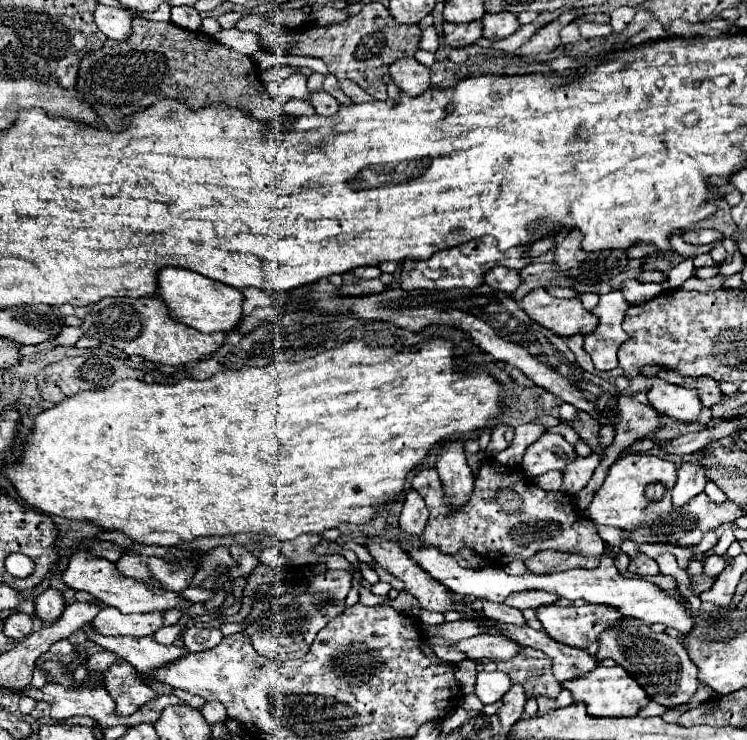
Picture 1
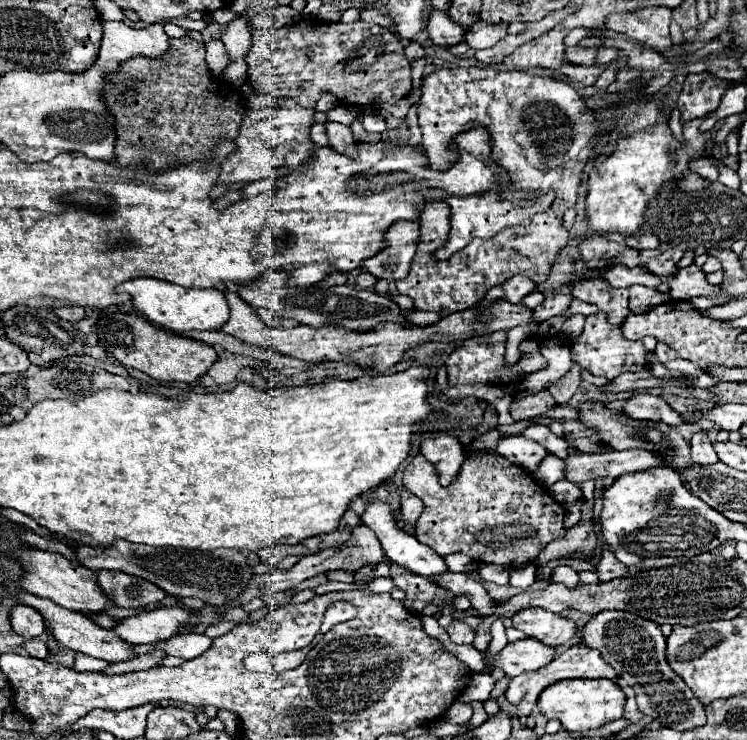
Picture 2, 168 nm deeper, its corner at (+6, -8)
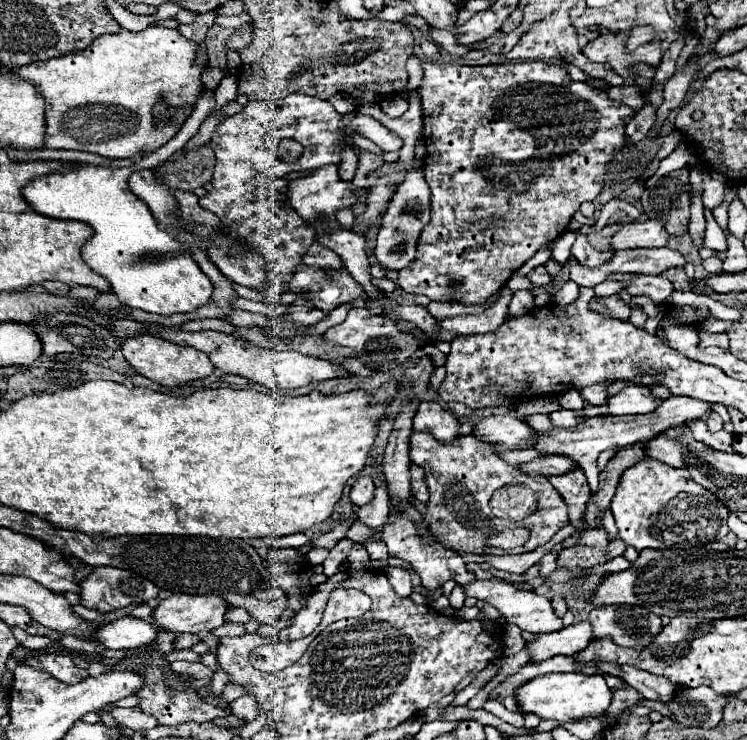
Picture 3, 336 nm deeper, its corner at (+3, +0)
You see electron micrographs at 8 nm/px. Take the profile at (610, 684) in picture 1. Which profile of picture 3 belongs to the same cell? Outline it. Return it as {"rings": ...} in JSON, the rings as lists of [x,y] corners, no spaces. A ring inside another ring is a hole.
{"rings":[[[569,672],[569,674],[543,674],[539,678],[533,678],[525,684],[521,684],[515,690],[517,706],[521,714],[537,714],[539,718],[545,720],[559,720],[559,722],[569,722],[569,720],[581,720],[581,718],[591,718],[591,716],[601,716],[611,702],[613,692],[605,684],[605,678],[599,676],[585,676],[579,672]]]}

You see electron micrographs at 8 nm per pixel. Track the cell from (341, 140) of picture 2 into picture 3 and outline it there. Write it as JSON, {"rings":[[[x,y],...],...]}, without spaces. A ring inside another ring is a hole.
{"rings":[[[361,152],[359,154],[359,176],[365,176],[365,172],[375,172],[375,170],[379,170],[381,166],[385,164],[385,160],[381,158],[381,156],[375,156],[375,154],[371,154],[371,152]]]}

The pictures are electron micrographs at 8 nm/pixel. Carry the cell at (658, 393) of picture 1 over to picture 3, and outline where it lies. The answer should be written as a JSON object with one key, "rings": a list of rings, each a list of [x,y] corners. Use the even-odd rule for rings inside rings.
{"rings":[[[629,384],[619,394],[607,398],[607,408],[611,416],[625,414],[649,414],[659,406],[659,402],[651,396],[651,390],[641,384]]]}

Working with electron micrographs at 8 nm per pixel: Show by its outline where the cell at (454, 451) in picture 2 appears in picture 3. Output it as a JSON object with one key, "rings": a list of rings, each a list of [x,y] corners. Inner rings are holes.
{"rings":[[[421,402],[419,412],[413,420],[413,430],[429,432],[439,442],[451,442],[453,438],[457,438],[459,422],[451,412],[443,410],[437,402]]]}

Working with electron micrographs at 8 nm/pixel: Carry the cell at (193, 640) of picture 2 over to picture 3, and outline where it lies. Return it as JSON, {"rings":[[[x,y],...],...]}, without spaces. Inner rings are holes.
{"rings":[[[125,616],[111,620],[109,624],[103,624],[95,630],[91,636],[93,642],[111,648],[111,650],[131,650],[149,646],[157,638],[157,628],[141,618]]]}

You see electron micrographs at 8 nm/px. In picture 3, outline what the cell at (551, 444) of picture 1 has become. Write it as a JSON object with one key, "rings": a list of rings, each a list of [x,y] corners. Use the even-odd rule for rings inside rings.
{"rings":[[[491,416],[475,422],[473,426],[473,436],[479,438],[481,442],[489,444],[503,444],[513,450],[517,450],[523,442],[531,442],[531,428],[511,416]]]}

